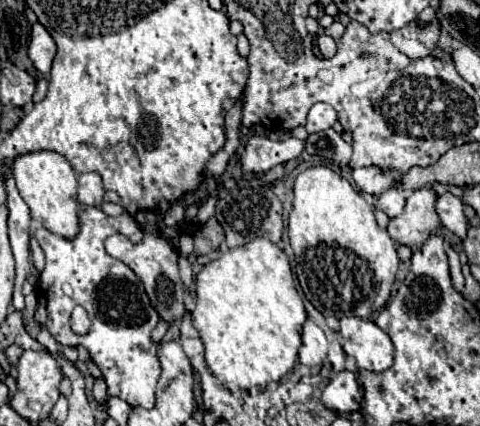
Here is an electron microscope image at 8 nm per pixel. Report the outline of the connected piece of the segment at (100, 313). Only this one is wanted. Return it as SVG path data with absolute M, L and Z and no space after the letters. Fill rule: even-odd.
M87 206L79 212L79 232L73 240L57 236L43 226L35 230L35 238L45 252L45 270L41 272L41 278L39 278L39 302L41 302L41 306L37 306L35 322L41 328L49 330L51 336L63 346L85 346L87 352L91 354L91 360L103 372L103 378L107 382L111 396L123 398L131 406L153 408L155 386L157 386L159 374L161 374L161 366L157 360L159 344L151 344L151 330L159 324L159 314L149 304L149 298L143 290L143 284L139 282L135 272L129 266L125 266L123 262L107 256L103 244L113 234L123 234L131 242L141 242L141 238L143 238L143 230L139 228L139 224L129 214L121 214L121 216L113 218L113 216L103 214L101 208L87 208ZM75 306L83 306L89 312L91 332L85 336L77 336L69 328L69 318L71 318L71 312Z

